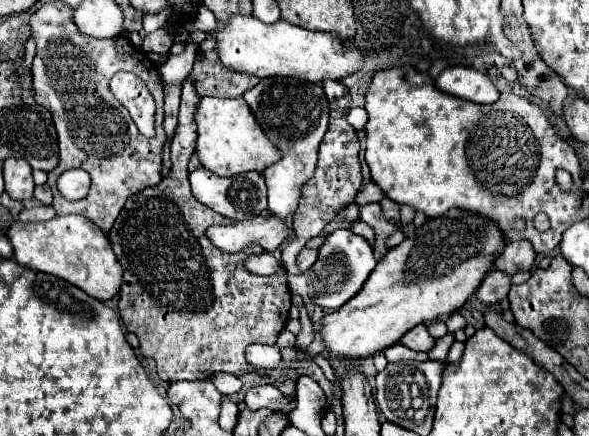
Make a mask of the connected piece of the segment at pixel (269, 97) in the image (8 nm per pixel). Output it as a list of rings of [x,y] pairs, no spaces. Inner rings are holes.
[[[263,78],[255,88],[247,90],[243,98],[253,110],[267,138],[283,152],[283,158],[269,166],[263,176],[269,188],[271,214],[277,218],[289,218],[297,208],[301,184],[315,172],[317,148],[329,124],[327,96],[321,84],[311,84],[297,78]]]

